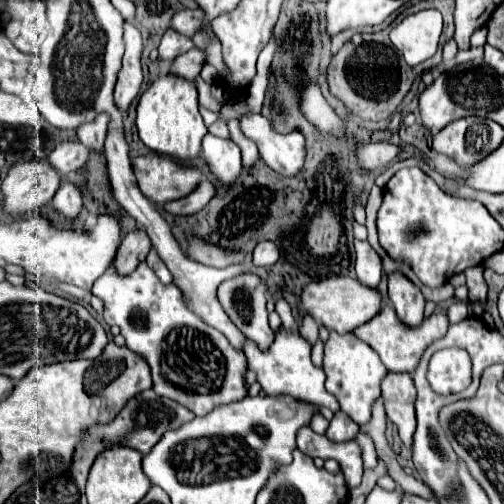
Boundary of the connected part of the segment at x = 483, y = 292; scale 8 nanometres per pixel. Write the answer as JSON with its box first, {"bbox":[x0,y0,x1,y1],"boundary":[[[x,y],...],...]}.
{"bbox":[465,266,487,302],"boundary":[[[473,266],[465,270],[467,288],[469,288],[469,302],[485,302],[487,298],[487,284],[483,280],[483,268]]]}

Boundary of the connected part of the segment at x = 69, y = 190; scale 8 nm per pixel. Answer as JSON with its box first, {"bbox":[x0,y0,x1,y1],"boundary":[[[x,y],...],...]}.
{"bbox":[51,184,83,222],"boundary":[[[63,184],[53,196],[51,206],[65,218],[65,222],[73,222],[79,216],[81,206],[83,206],[79,188],[75,184]]]}

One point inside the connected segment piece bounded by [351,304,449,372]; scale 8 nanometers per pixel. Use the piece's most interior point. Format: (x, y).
(399, 348)

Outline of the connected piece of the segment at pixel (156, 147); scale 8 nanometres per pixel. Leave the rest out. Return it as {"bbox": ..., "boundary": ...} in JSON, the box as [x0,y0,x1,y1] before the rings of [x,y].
{"bbox":[137,74,207,162],"boundary":[[[159,74],[159,78],[141,94],[137,104],[137,130],[141,142],[159,154],[173,156],[173,160],[189,162],[201,152],[201,140],[207,134],[207,126],[199,114],[197,90],[189,80],[177,80],[169,74]]]}

